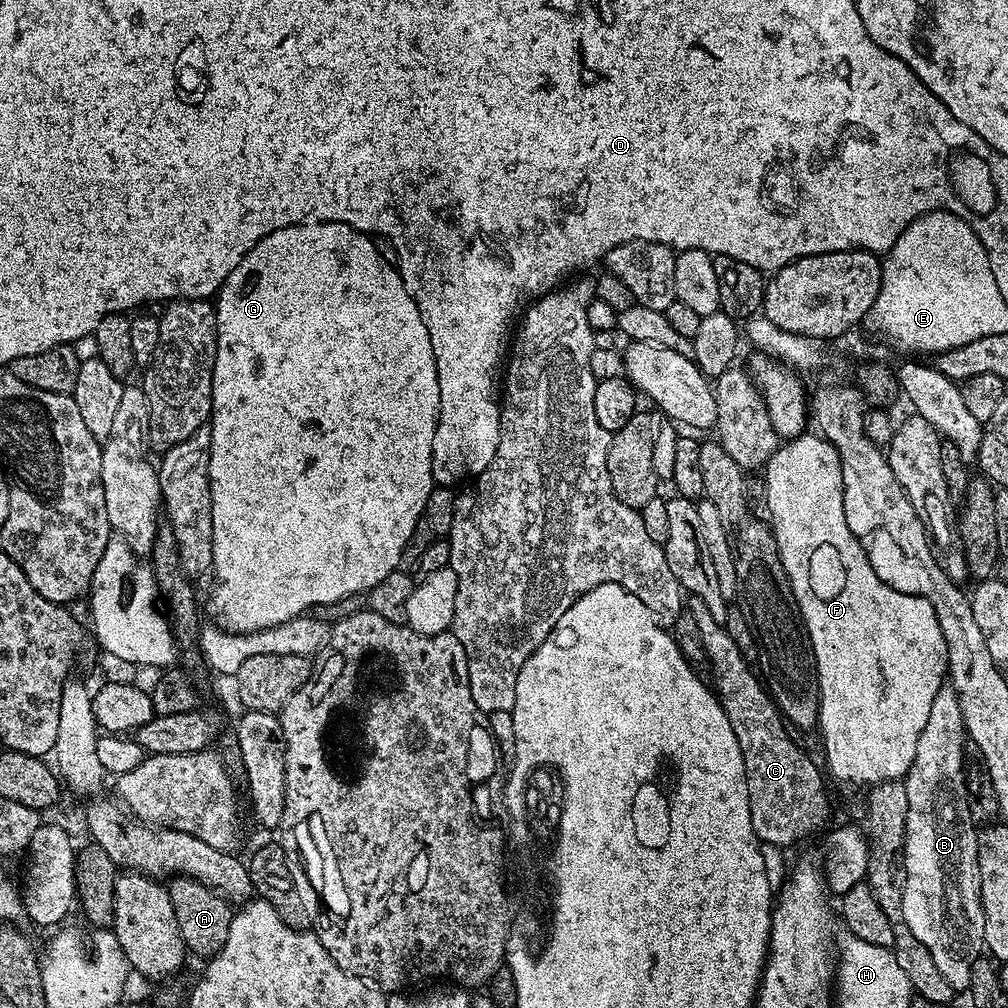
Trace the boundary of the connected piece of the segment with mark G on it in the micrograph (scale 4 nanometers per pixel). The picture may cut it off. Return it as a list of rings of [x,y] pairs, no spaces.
[[[295,224],[272,232],[262,242],[258,242],[230,270],[226,282],[220,288],[214,300],[216,310],[216,357],[214,358],[214,374],[212,375],[212,414],[210,427],[210,502],[212,503],[212,517],[214,518],[214,562],[212,572],[216,576],[216,585],[212,588],[212,597],[208,600],[208,612],[212,615],[211,623],[226,632],[261,632],[267,628],[278,626],[282,622],[290,622],[296,616],[305,613],[319,604],[338,604],[349,598],[356,598],[361,594],[371,592],[386,574],[397,571],[402,558],[402,550],[406,542],[410,542],[410,534],[414,534],[414,526],[424,515],[426,498],[430,498],[434,487],[432,479],[432,447],[434,446],[434,430],[436,420],[440,416],[440,395],[438,394],[438,370],[434,362],[434,350],[430,346],[430,334],[426,334],[426,322],[422,322],[422,314],[418,314],[418,306],[414,298],[406,290],[400,277],[399,267],[392,264],[380,252],[372,252],[377,241],[369,233],[359,232],[345,224]]]

